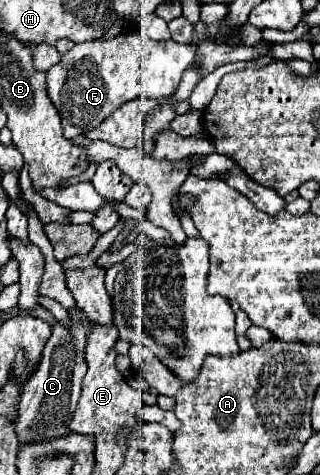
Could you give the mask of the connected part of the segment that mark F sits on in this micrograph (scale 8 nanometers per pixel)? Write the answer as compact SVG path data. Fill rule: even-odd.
M122 33L110 41L94 39L74 45L72 51L62 55L62 61L46 71L48 95L62 117L64 137L74 139L98 127L122 103L146 95L160 99L174 93L182 71L196 55L194 45L166 43L146 39L142 33Z

